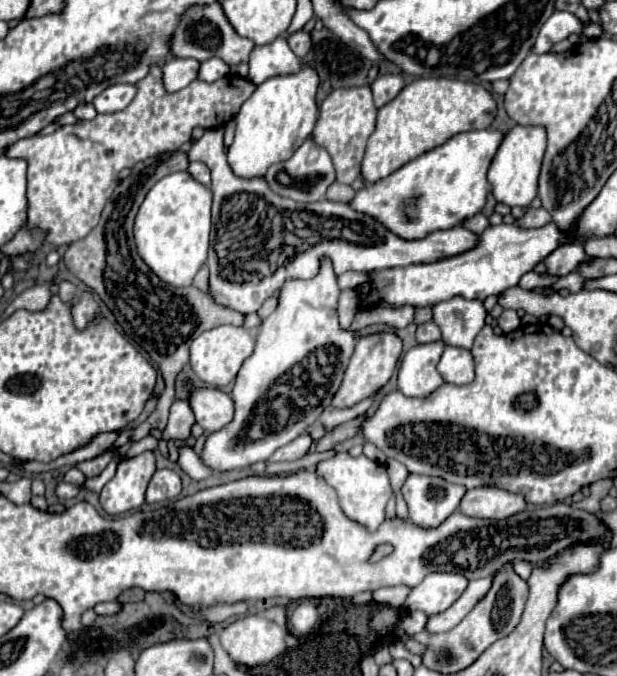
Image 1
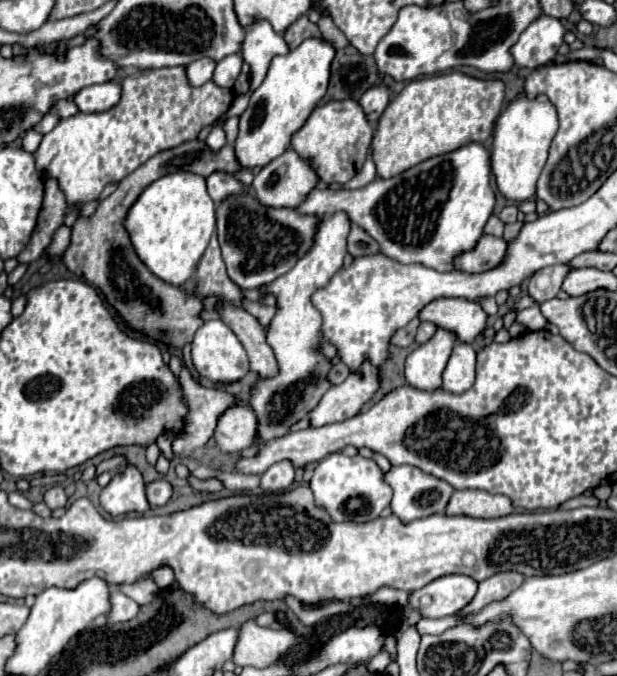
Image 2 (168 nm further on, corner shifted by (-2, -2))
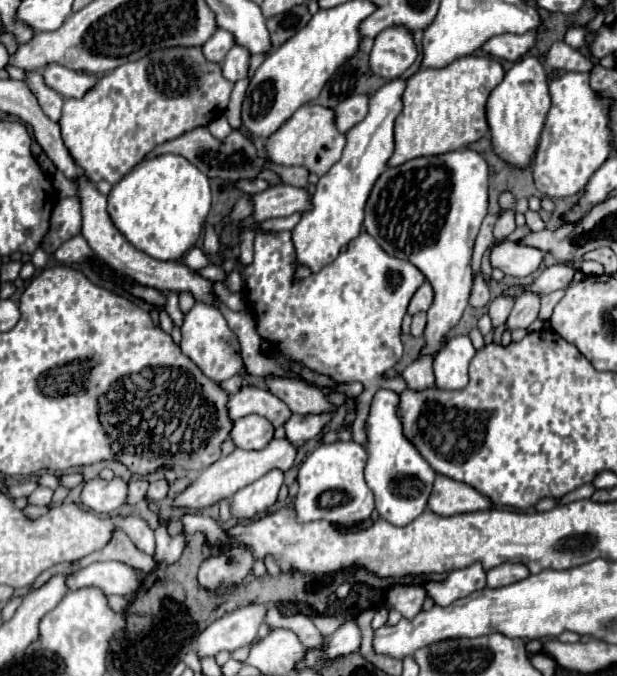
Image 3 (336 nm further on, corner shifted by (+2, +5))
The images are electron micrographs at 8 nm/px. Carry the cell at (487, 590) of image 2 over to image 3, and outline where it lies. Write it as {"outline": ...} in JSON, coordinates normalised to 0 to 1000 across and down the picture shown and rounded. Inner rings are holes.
{"outline":[[[814,833],[814,836],[791,845],[791,868],[817,868],[817,865],[846,859],[856,851],[859,851],[859,845],[853,842],[853,836]]]}

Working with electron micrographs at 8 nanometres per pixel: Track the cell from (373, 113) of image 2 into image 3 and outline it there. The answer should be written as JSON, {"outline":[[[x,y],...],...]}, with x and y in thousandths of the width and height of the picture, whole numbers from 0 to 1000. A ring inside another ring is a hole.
{"outline":[[[574,141],[554,149],[548,161],[541,161],[541,185],[551,197],[561,197],[561,191],[574,188],[593,173],[596,164],[596,143],[593,141]]]}

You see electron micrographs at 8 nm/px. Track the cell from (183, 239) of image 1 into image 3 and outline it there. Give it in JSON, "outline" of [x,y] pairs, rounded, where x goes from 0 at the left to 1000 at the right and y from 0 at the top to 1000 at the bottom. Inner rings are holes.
{"outline":[[[256,229],[214,247],[175,286],[175,318],[188,339],[224,371],[259,383],[288,386],[324,351],[340,312],[340,268],[298,232]]]}

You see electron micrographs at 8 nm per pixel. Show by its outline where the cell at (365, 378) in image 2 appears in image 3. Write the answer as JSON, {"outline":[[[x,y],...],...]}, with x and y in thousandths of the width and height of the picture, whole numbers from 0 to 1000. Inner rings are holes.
{"outline":[[[535,611],[522,614],[473,614],[470,623],[460,629],[464,635],[464,649],[486,664],[493,655],[499,655],[506,646],[512,646],[525,629],[532,629],[538,620]]]}

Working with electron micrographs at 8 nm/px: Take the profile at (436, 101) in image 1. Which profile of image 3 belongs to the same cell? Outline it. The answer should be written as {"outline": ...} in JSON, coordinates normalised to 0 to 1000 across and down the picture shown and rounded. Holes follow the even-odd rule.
{"outline":[[[755,81],[739,87],[736,93],[729,93],[726,99],[716,102],[684,102],[677,108],[671,108],[661,117],[661,129],[655,135],[655,161],[652,167],[642,173],[642,185],[639,185],[639,229],[632,232],[629,244],[632,247],[645,247],[665,235],[674,232],[697,232],[697,229],[716,229],[716,226],[729,226],[736,220],[749,220],[775,206],[784,203],[784,197],[791,194],[791,182],[788,182],[788,149],[794,135],[814,120],[817,114],[817,102],[810,96],[810,90],[804,90],[801,84],[788,84],[788,81]]]}

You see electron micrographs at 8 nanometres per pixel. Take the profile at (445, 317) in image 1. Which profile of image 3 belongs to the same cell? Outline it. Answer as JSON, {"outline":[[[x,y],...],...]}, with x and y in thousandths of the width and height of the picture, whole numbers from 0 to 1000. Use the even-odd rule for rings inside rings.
{"outline":[[[687,416],[687,419],[677,425],[677,430],[671,433],[671,439],[668,439],[665,451],[661,451],[661,463],[671,466],[671,463],[677,463],[677,460],[694,460],[700,442],[703,442],[700,422],[697,422],[694,416]]]}

